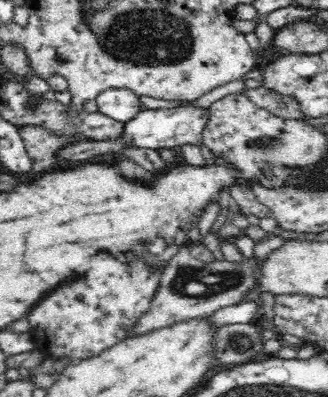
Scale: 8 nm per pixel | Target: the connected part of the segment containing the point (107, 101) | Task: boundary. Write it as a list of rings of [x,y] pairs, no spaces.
[[[127,89],[102,91],[95,99],[97,111],[123,123],[140,112],[138,95]]]

